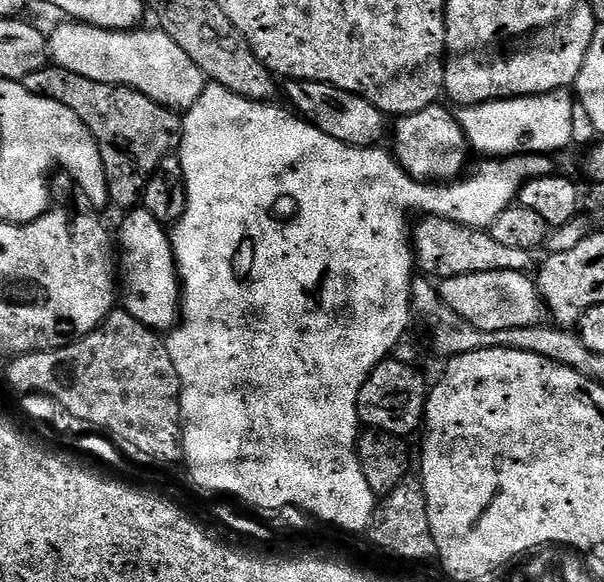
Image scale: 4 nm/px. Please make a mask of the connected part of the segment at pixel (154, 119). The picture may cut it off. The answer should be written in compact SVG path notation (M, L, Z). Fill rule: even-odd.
M46 66L35 70L35 74L27 74L23 83L31 94L51 98L67 106L67 110L71 110L71 114L87 126L103 158L103 170L109 183L109 204L112 207L120 210L138 207L142 203L147 182L151 174L155 174L159 162L174 155L181 147L182 117L174 109L164 108L133 88L91 82L91 78L83 78L83 74L71 74L71 70L56 66Z

